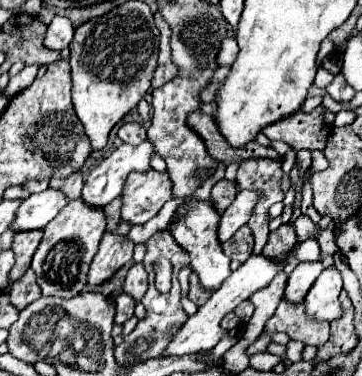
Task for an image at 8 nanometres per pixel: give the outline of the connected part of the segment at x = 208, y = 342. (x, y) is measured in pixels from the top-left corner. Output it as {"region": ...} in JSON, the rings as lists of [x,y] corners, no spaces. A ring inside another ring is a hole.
{"region":[[[312,237],[312,239],[306,239],[302,243],[294,243],[294,247],[282,257],[282,259],[274,259],[274,257],[266,257],[264,253],[252,253],[248,257],[246,263],[242,263],[222,285],[220,289],[214,291],[214,295],[198,309],[196,315],[192,315],[186,325],[182,325],[182,331],[178,331],[178,335],[174,337],[174,341],[168,345],[166,349],[166,355],[188,355],[188,353],[198,353],[198,351],[204,351],[204,349],[212,349],[228,331],[220,327],[220,321],[226,313],[230,313],[240,301],[248,299],[252,293],[264,289],[280,271],[284,271],[286,263],[290,259],[298,259],[298,261],[318,261],[318,255],[320,255],[320,247],[318,247],[318,241]]]}

